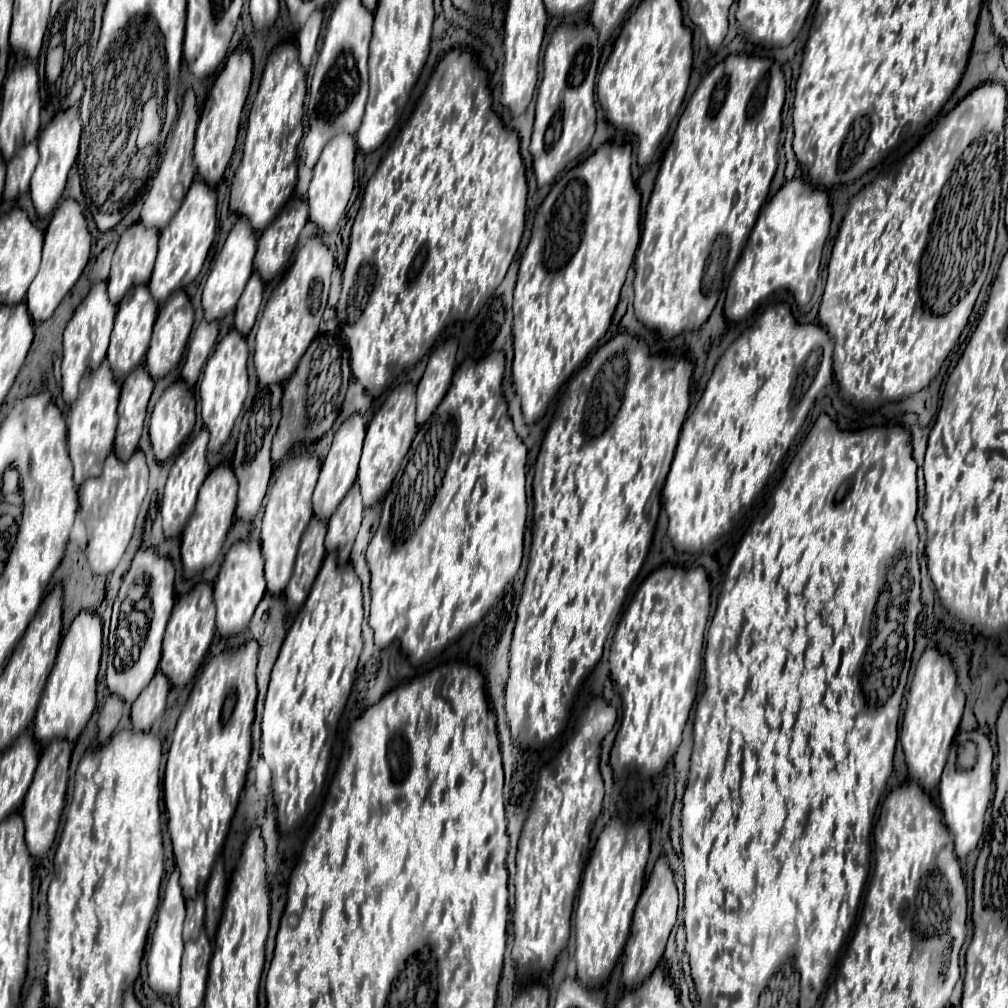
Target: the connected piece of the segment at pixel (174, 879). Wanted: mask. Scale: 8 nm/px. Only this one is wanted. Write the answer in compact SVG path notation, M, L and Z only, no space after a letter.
M175 869L167 881L165 897L161 901L157 913L157 925L153 931L153 943L147 957L147 971L149 971L149 987L159 995L177 995L179 993L179 973L181 973L181 955L183 955L183 921L185 921L185 897L179 885L179 871Z

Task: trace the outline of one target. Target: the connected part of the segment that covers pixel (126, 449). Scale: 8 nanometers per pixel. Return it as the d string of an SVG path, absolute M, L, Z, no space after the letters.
M141 365L125 379L119 399L119 427L115 437L115 455L127 461L135 451L143 433L147 403L153 393L153 379Z

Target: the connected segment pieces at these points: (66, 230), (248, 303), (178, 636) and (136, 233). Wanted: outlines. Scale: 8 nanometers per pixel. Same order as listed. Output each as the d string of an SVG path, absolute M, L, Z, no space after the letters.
M67 199L53 213L53 219L45 233L41 267L27 291L27 309L35 323L37 321L41 323L55 313L55 309L59 307L63 297L71 291L71 287L81 277L81 273L89 261L89 255L91 255L91 235L87 231L87 221L81 213L79 203L75 199Z
M253 273L235 309L235 329L241 335L247 335L253 329L261 301L263 301L263 281L257 273Z
M199 583L193 591L179 597L173 607L163 639L163 655L159 667L175 687L185 687L195 677L205 655L209 653L211 641L215 637L215 603L211 593L213 587L209 583Z
M143 223L131 225L123 235L113 255L113 267L109 275L109 299L119 305L119 299L139 283L149 283L153 263L157 257L159 231L147 229Z

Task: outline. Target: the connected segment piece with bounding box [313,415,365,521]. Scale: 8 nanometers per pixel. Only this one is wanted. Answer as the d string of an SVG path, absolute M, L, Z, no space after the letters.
M361 415L349 417L339 427L339 431L335 433L335 439L333 439L333 445L329 449L329 455L323 461L323 467L321 467L321 475L319 475L317 489L313 493L313 509L315 509L315 517L317 519L329 521L329 517L335 513L335 507L339 507L339 503L343 501L343 497L347 495L347 491L355 483L355 479L357 479L357 465L359 465L361 447L363 447L363 439L365 439L365 421L363 421Z

